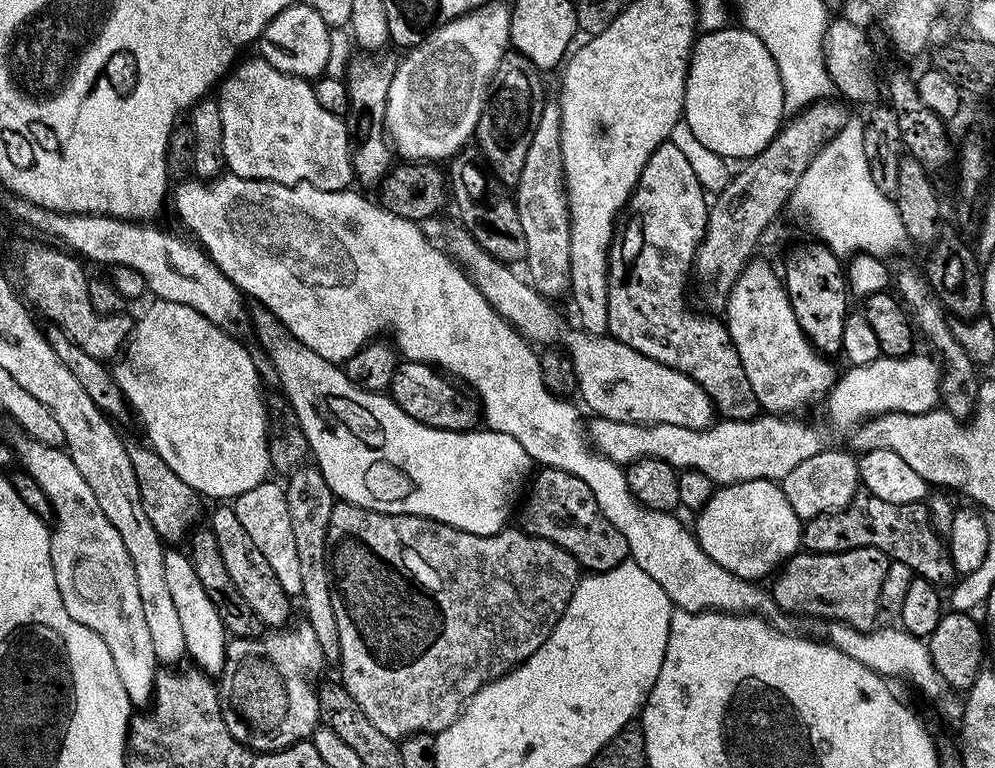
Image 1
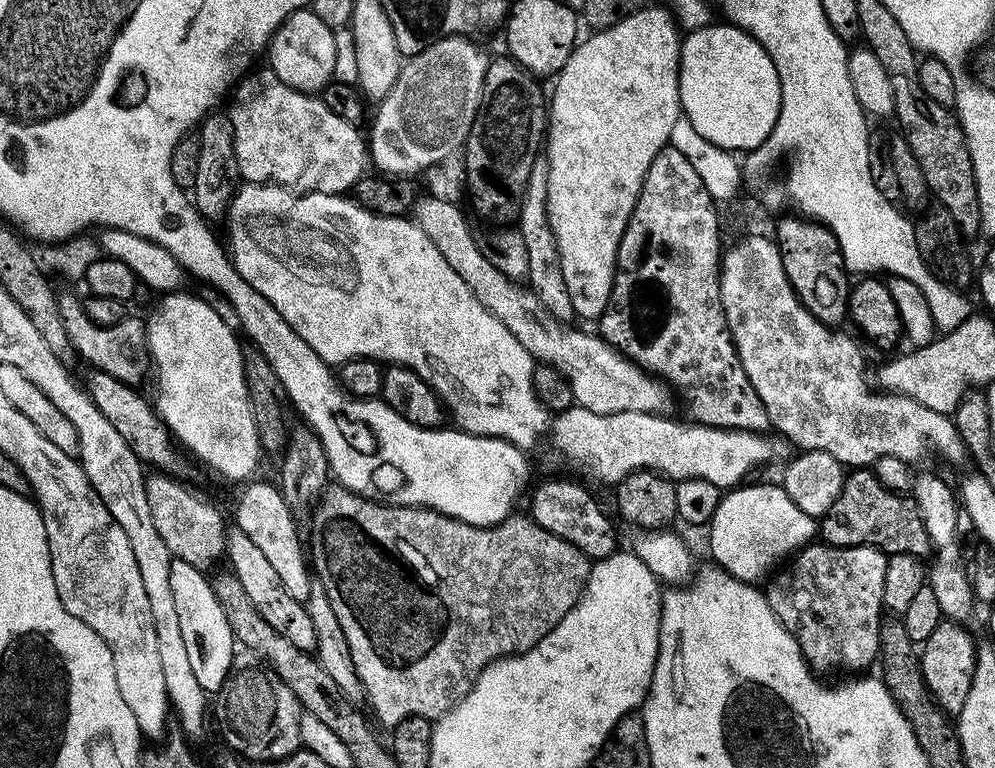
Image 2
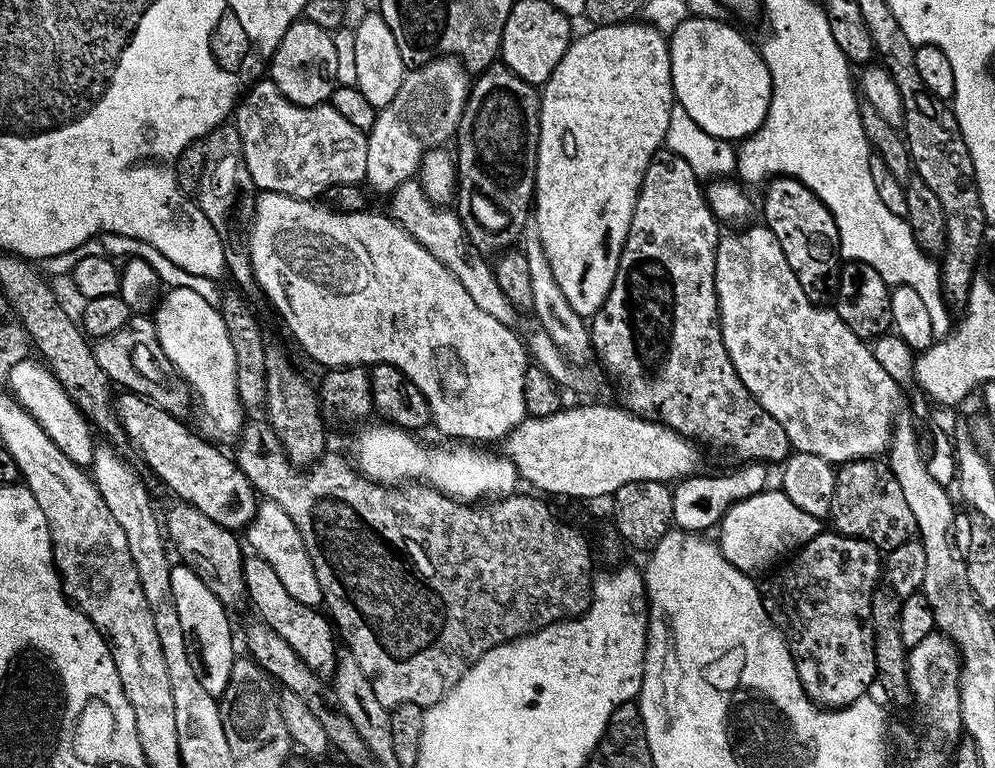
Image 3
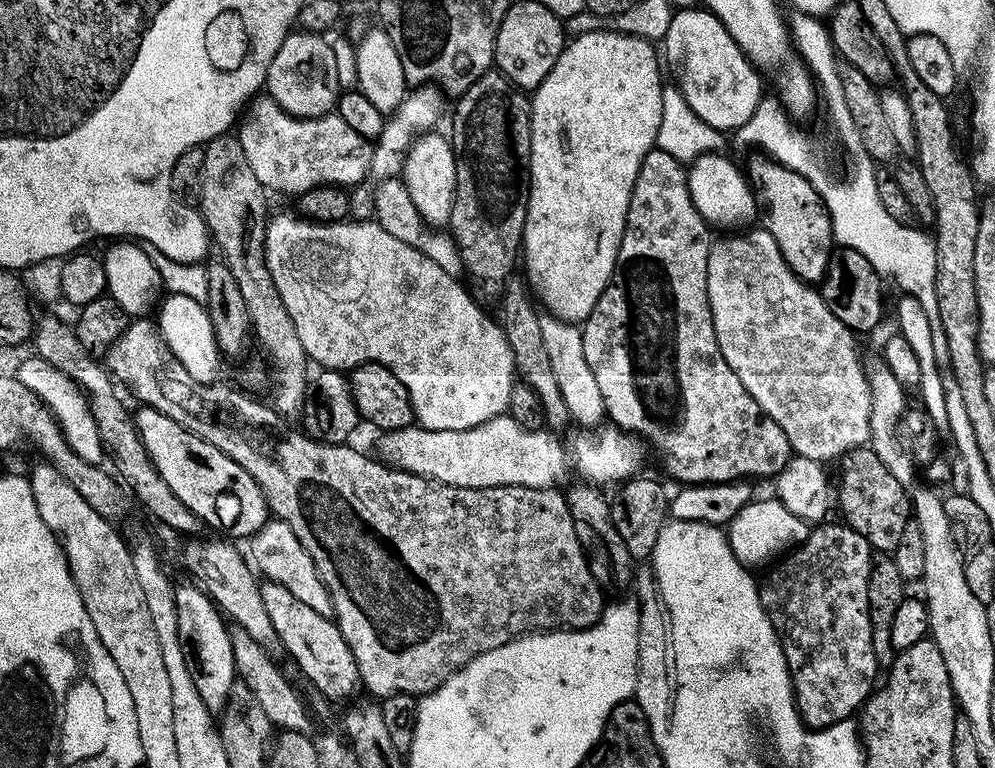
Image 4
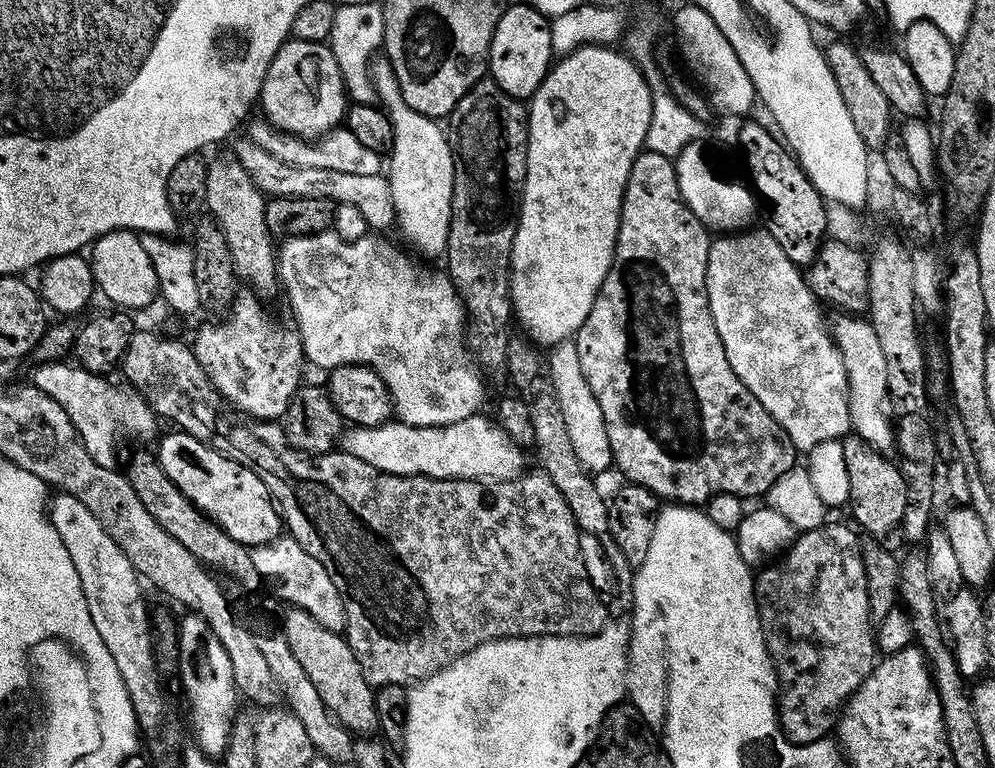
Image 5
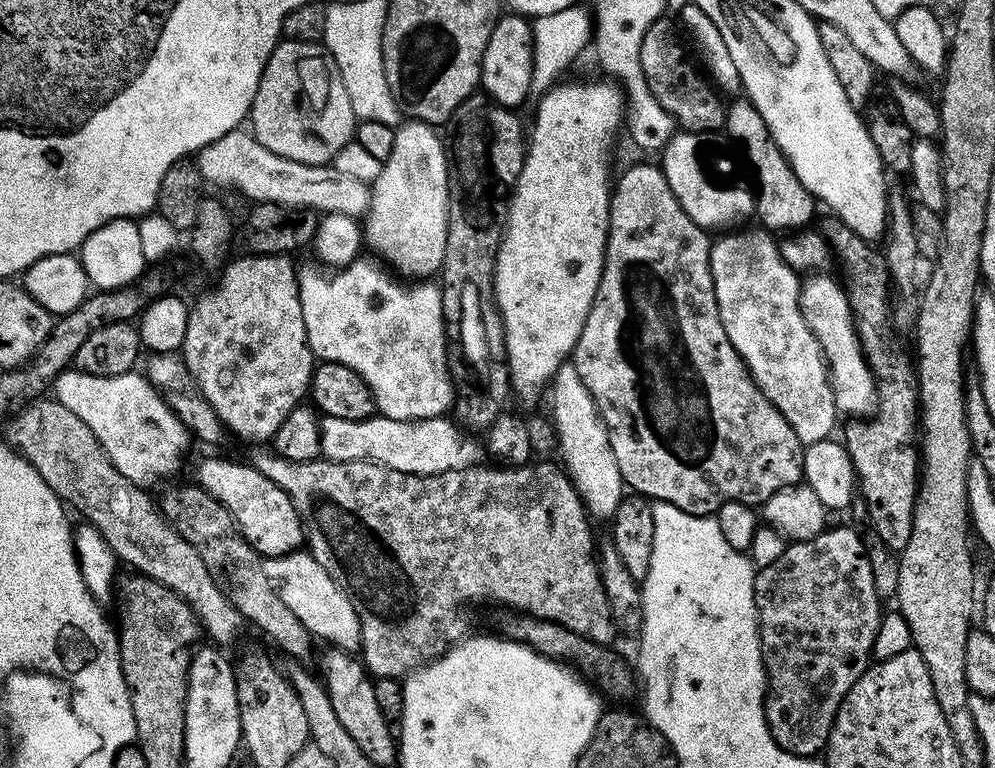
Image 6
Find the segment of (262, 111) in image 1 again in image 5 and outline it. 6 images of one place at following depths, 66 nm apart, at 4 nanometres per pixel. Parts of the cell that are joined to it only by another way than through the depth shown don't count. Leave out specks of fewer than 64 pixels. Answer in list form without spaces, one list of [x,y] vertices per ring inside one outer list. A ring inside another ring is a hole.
[[[263,118],[254,120],[247,125],[247,128],[249,127],[246,132],[247,139],[290,166],[317,168],[318,170],[342,170],[345,174],[381,175],[381,153],[370,150],[367,146],[362,146],[362,142],[358,142],[358,138],[354,138],[354,134],[350,134],[350,130],[346,126],[332,129],[331,133],[319,142],[301,142],[299,139],[277,134],[270,127],[268,121]]]

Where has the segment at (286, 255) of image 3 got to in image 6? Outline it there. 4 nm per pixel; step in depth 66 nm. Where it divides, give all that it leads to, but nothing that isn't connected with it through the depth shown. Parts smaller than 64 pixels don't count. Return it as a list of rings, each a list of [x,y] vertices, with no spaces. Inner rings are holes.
[[[357,258],[352,264],[335,270],[325,270],[315,263],[299,265],[300,298],[308,345],[317,361],[338,362],[359,374],[370,386],[379,415],[395,420],[443,416],[452,404],[452,376],[448,373],[450,337],[444,322],[439,283],[401,282],[383,263],[369,259]]]

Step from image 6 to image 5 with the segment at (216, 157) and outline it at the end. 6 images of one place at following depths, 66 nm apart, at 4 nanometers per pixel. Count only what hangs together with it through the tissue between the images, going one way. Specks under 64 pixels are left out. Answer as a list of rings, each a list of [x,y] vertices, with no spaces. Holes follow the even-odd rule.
[[[242,138],[234,148],[234,156],[240,162],[240,165],[250,174],[252,181],[258,186],[260,192],[267,197],[282,196],[282,197],[298,197],[305,196],[306,198],[326,198],[332,199],[337,205],[353,204],[362,212],[362,217],[365,218],[369,229],[384,230],[380,228],[393,227],[396,220],[396,212],[394,202],[391,200],[391,186],[388,183],[387,175],[381,174],[345,174],[342,170],[318,170],[317,168],[299,168],[298,166],[290,166],[286,162],[272,156],[264,149],[258,147],[254,142],[247,138]]]

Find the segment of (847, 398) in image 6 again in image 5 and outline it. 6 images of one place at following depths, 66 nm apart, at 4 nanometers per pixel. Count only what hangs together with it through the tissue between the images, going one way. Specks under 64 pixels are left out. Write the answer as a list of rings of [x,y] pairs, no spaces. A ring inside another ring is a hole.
[[[840,314],[837,317],[836,321],[831,321],[830,331],[832,339],[840,348],[848,375],[851,427],[855,435],[875,448],[891,449],[894,444],[893,400],[887,389],[886,357],[882,354],[878,335],[867,319],[857,318],[852,314]]]

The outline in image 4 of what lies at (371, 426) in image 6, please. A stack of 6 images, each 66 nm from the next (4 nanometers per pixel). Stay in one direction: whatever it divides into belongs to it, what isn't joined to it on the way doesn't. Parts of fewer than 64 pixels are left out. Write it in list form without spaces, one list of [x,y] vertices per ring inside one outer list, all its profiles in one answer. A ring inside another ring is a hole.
[[[505,414],[487,420],[470,430],[426,430],[413,426],[397,432],[385,432],[379,437],[381,439],[379,455],[393,468],[459,488],[493,488],[503,484],[556,488],[559,480],[568,472],[567,466],[564,465],[564,448],[556,436],[559,435],[552,430],[523,428],[512,416]]]

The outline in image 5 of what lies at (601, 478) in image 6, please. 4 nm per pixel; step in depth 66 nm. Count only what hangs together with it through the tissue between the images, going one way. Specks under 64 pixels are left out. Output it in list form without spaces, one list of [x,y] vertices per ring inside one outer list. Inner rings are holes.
[[[575,343],[555,345],[547,353],[546,359],[552,385],[558,394],[558,403],[562,405],[562,414],[566,417],[566,430],[570,430],[570,446],[574,446],[574,454],[578,454],[578,462],[589,474],[604,472],[608,467],[611,469],[614,461],[610,438],[606,434],[606,422],[602,418],[602,406],[598,406],[598,398],[594,398],[594,390],[590,390],[586,374],[582,374]]]

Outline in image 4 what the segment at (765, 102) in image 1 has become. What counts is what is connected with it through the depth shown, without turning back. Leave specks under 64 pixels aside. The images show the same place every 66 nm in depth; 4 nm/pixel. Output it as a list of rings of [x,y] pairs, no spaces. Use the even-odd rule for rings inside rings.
[[[703,6],[673,11],[662,41],[663,47],[680,71],[680,91],[702,122],[728,134],[752,117],[762,99],[761,73],[755,64],[748,61],[738,42],[730,38],[726,26],[713,12]]]

